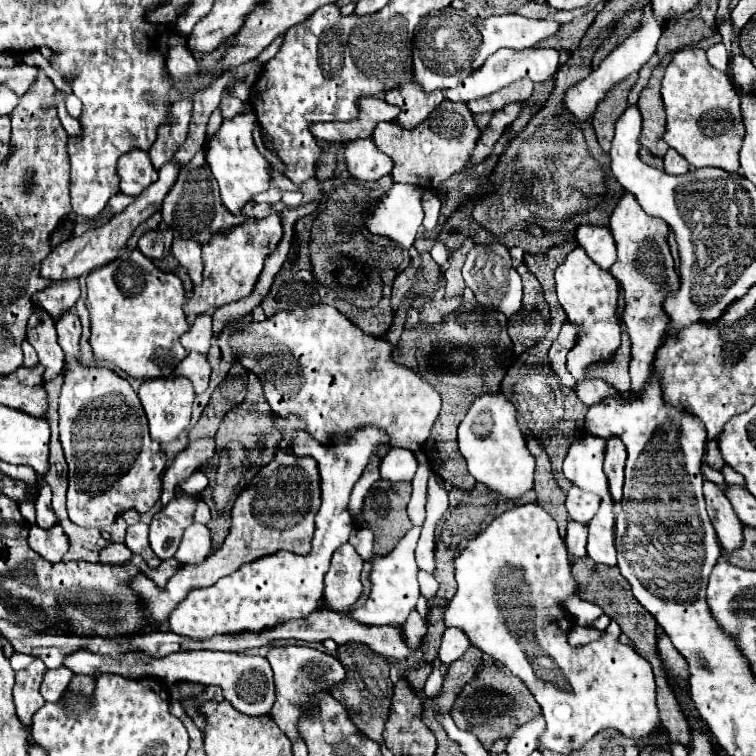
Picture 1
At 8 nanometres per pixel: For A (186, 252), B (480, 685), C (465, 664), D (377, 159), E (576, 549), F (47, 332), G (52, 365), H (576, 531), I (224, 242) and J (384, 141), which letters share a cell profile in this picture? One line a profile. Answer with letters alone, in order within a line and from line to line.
A
B
C
D
E H
F G
I
J

